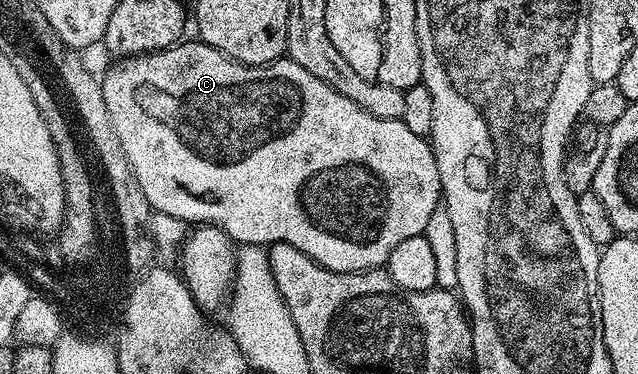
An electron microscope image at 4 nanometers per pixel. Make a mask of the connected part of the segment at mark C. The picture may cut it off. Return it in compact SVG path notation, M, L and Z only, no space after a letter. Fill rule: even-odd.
M199 39L187 41L161 53L142 53L139 57L121 60L102 77L106 107L110 107L110 119L114 119L118 139L122 139L122 151L126 151L126 159L130 159L132 177L138 192L155 212L174 215L185 223L196 221L192 223L214 225L241 246L267 247L279 241L290 243L290 247L298 247L298 251L322 267L339 273L363 273L365 269L387 266L390 251L394 251L398 243L423 234L426 223L430 223L430 215L434 215L434 211L442 205L438 163L431 144L425 138L414 135L406 123L378 119L362 111L358 103L350 103L346 95L338 95L334 87L322 83L322 79L314 79L314 75L310 75L306 67L298 67L298 63L281 59L268 65L241 65Z

